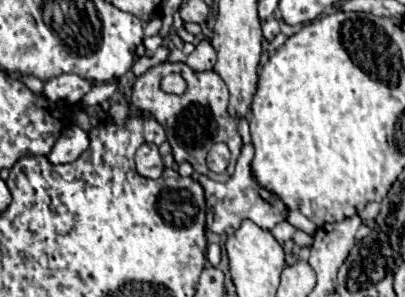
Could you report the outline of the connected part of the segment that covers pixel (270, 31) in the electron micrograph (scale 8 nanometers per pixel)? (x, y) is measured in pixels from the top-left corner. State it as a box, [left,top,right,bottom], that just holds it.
[261,18,279,42]

